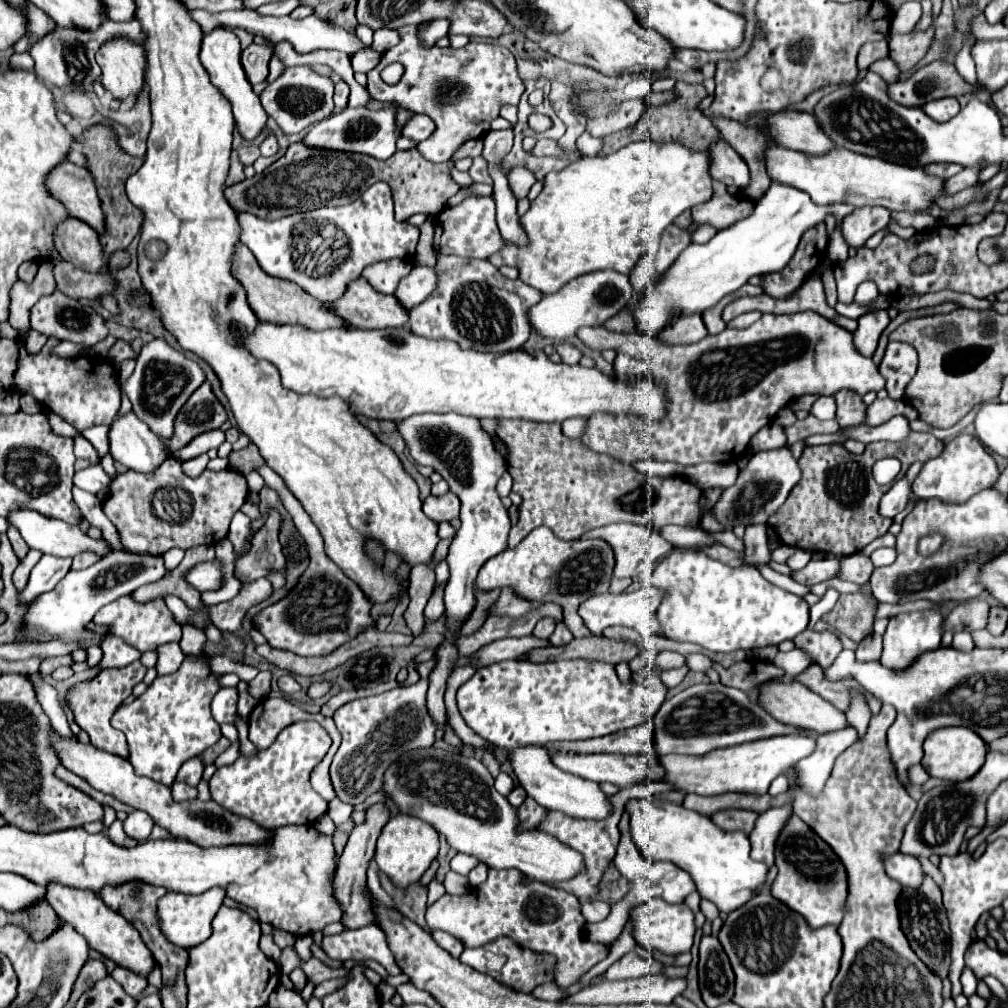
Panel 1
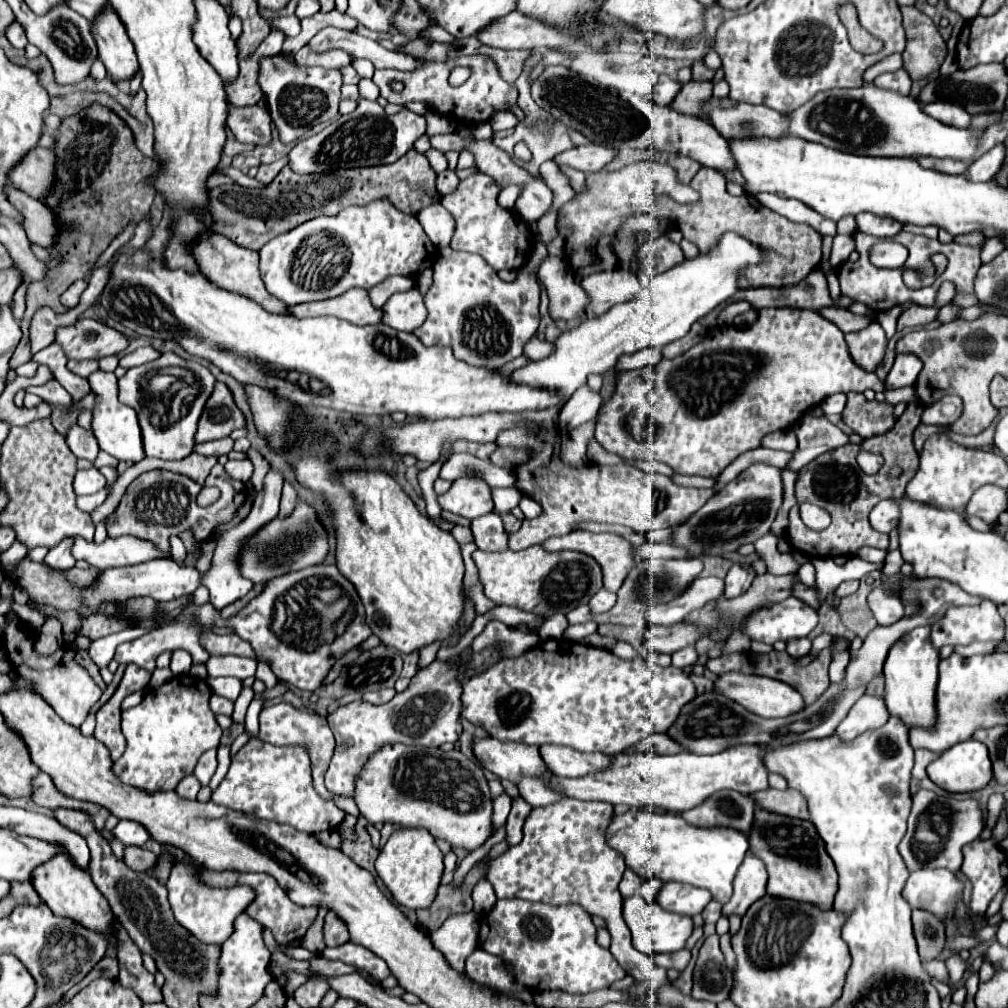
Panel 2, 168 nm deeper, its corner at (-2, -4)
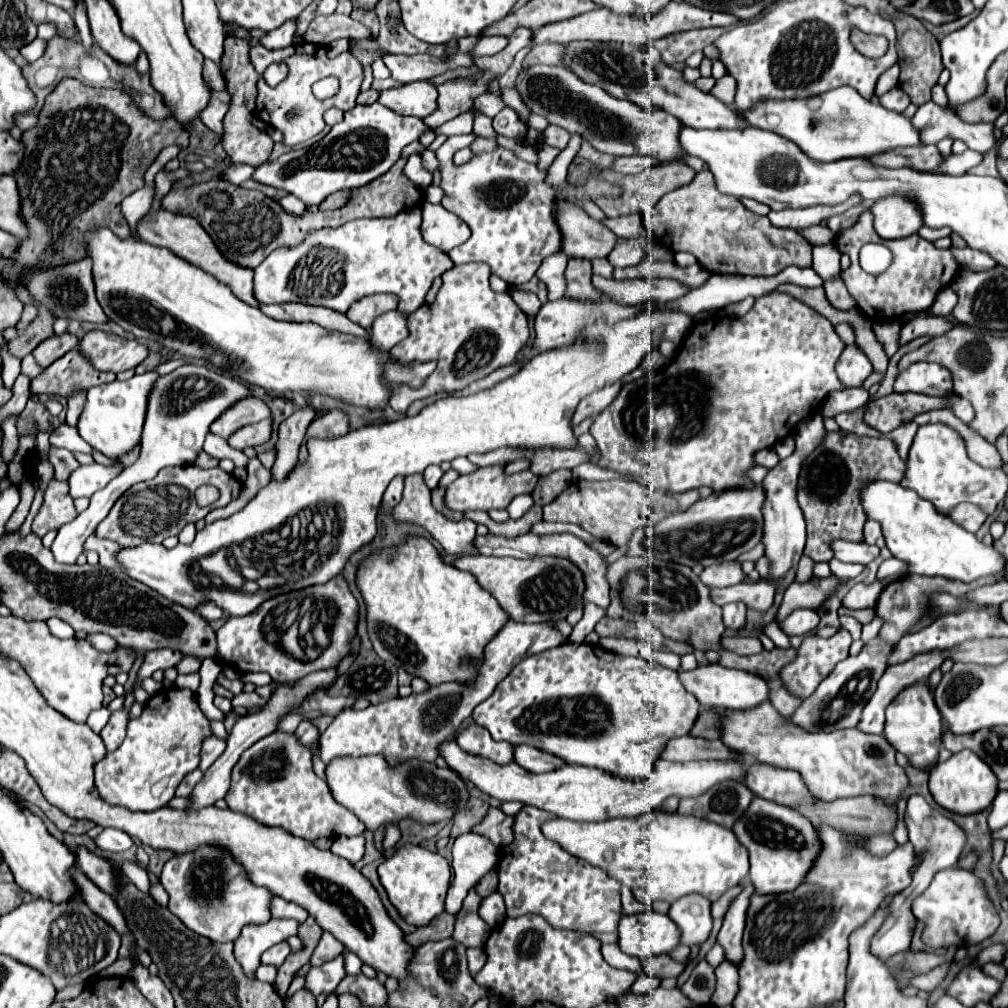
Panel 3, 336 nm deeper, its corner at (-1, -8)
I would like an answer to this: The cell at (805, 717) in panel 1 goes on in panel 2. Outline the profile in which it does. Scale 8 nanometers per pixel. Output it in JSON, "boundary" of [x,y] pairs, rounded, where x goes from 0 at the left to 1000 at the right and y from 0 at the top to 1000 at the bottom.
{"boundary":[[[724,667],[722,671],[714,671],[708,679],[708,683],[712,687],[716,687],[720,692],[724,694],[732,694],[732,698],[736,698],[738,702],[742,702],[744,706],[756,710],[756,712],[780,712],[786,710],[788,706],[794,706],[796,702],[800,702],[800,696],[796,694],[796,688],[788,683],[784,683],[782,679],[776,679],[774,675],[764,675],[758,671],[740,671],[740,669],[730,669]]]}

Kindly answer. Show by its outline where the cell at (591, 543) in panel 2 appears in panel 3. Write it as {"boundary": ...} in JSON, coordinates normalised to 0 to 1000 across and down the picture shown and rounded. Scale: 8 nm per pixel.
{"boundary":[[[483,530],[483,532],[471,532],[469,542],[475,546],[475,550],[481,552],[507,552],[507,554],[533,554],[533,552],[555,552],[566,556],[572,563],[576,563],[580,571],[580,591],[578,597],[588,597],[594,603],[602,605],[604,603],[604,579],[600,575],[600,558],[594,548],[584,544],[578,536],[574,536],[568,530],[545,530],[545,532],[533,532],[533,530],[517,530],[511,534],[501,534],[495,530]]]}

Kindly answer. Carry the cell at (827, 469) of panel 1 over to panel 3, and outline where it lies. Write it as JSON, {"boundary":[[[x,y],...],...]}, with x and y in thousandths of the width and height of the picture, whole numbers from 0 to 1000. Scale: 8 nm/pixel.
{"boundary":[[[820,429],[818,437],[795,460],[791,494],[801,518],[799,552],[807,558],[822,558],[826,548],[822,540],[830,534],[856,538],[858,508],[852,496],[852,486],[862,476],[894,478],[898,458],[892,454],[888,440],[880,435],[856,435],[844,429]]]}

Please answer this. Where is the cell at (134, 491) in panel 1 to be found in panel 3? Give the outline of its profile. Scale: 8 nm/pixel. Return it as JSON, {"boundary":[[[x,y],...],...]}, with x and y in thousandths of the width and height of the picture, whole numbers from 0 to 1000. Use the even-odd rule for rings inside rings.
{"boundary":[[[174,462],[174,464],[162,464],[152,476],[138,478],[132,484],[128,484],[110,504],[106,514],[96,522],[94,532],[96,534],[106,534],[114,536],[120,542],[136,542],[142,538],[152,538],[160,540],[166,532],[176,532],[180,524],[188,518],[195,518],[203,514],[211,504],[221,504],[225,502],[231,494],[235,494],[239,488],[239,478],[221,468],[219,464],[209,464],[201,466],[195,462]],[[199,480],[209,480],[217,486],[217,496],[211,498],[209,502],[197,504],[193,498],[193,486]]]}

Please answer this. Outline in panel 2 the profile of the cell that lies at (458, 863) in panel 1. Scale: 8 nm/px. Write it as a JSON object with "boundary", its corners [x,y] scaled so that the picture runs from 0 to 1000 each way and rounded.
{"boundary":[[[560,792],[552,798],[530,802],[520,817],[520,833],[514,839],[504,841],[494,851],[482,855],[482,873],[490,879],[494,891],[518,891],[526,895],[542,897],[575,897],[583,907],[591,907],[601,913],[607,929],[605,944],[613,956],[629,970],[629,976],[617,982],[627,992],[653,990],[653,984],[663,976],[661,962],[651,958],[649,952],[627,940],[625,923],[617,913],[617,889],[613,875],[621,861],[617,847],[603,839],[601,821],[609,810],[607,798],[579,796]]]}

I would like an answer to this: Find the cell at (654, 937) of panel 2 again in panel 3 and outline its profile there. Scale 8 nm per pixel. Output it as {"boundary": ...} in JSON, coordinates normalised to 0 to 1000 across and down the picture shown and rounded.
{"boundary":[[[650,903],[618,909],[612,937],[620,946],[636,952],[662,946],[674,937],[674,921],[662,907]]]}

